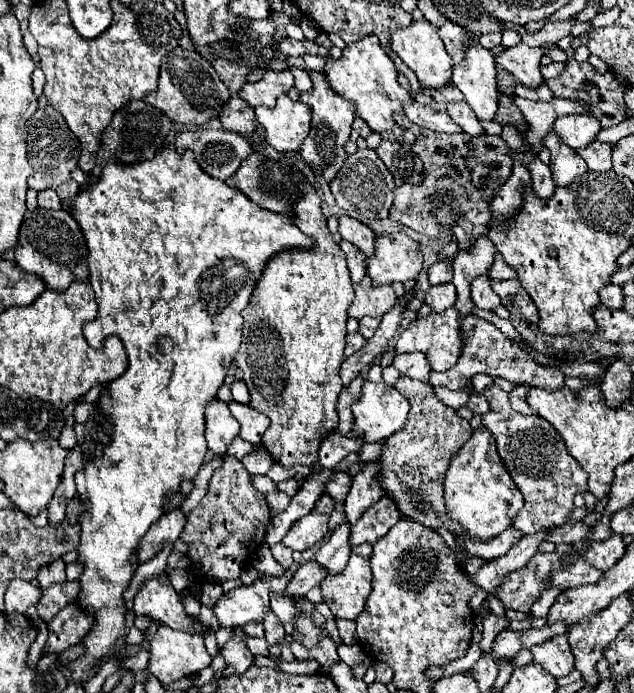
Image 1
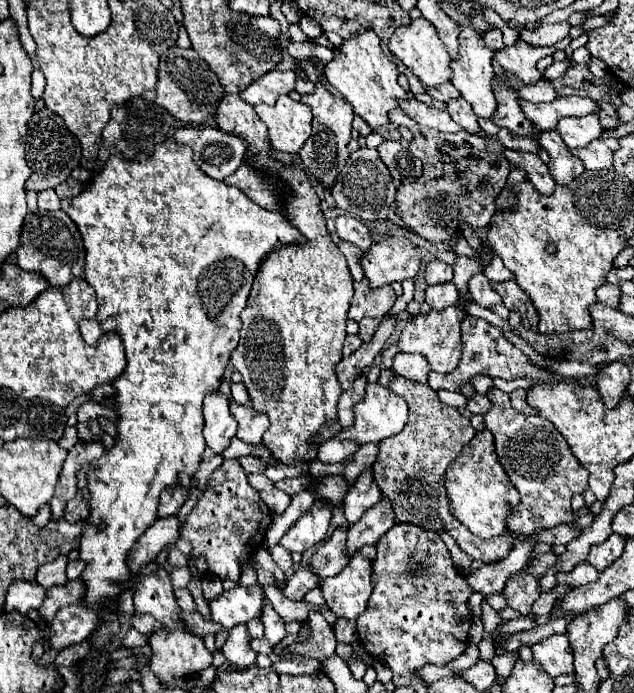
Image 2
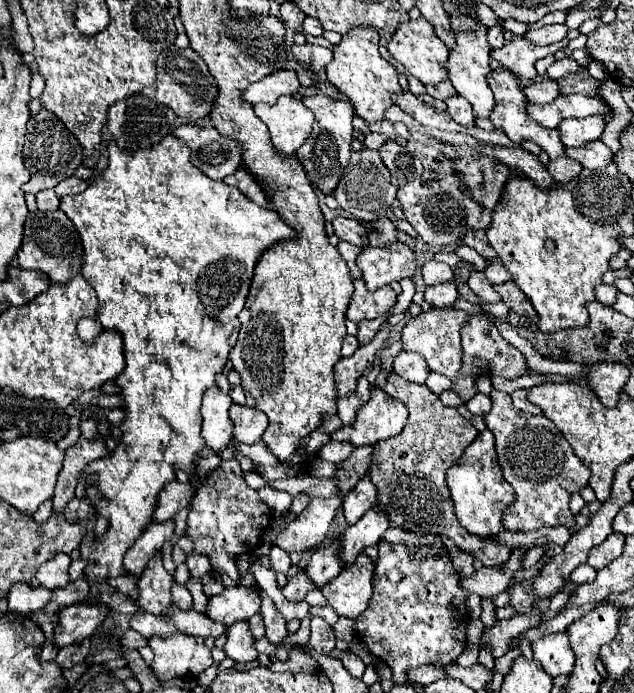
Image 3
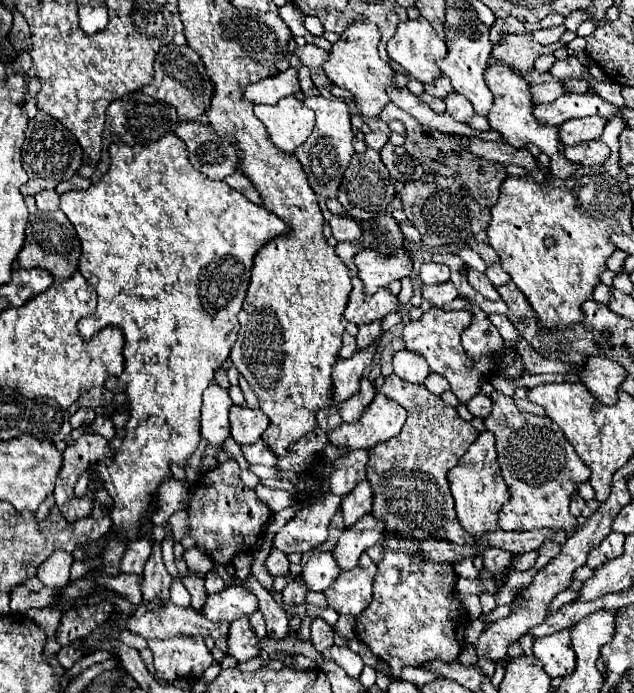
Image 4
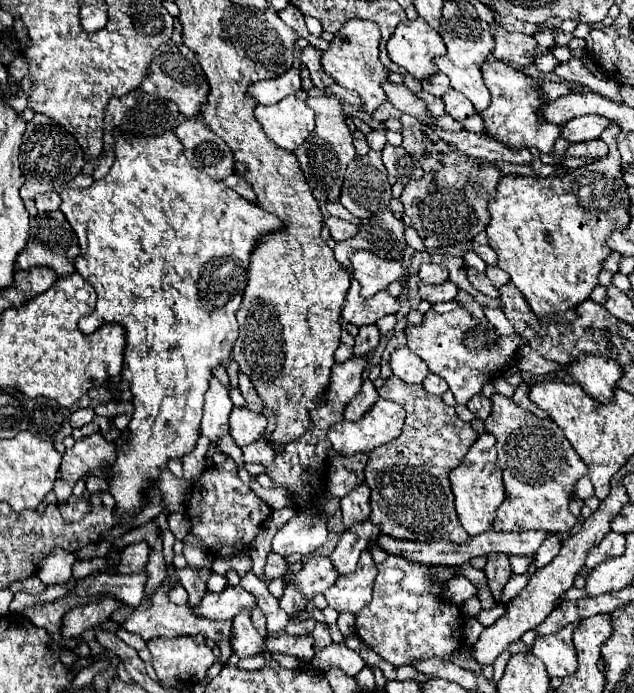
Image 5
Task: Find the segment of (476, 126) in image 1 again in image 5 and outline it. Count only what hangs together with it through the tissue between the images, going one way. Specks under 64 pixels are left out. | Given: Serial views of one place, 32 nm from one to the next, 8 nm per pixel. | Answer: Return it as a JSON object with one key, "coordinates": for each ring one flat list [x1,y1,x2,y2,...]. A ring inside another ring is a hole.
{"coordinates":[[456,90,446,92,444,104,446,104,446,114,450,114,456,120,466,120,466,118,476,114,476,110,472,108,470,100,466,96,462,96,460,92,456,92]]}

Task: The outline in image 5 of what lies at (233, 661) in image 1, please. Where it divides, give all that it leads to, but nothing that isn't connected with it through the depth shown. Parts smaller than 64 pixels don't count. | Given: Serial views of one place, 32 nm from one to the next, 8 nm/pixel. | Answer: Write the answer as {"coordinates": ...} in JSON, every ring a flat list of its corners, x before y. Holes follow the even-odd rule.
{"coordinates":[[240,612,240,616,236,616,236,620,232,622,230,646,232,654,240,660,256,656,264,650,264,638,256,632,256,628,252,628,250,612]]}

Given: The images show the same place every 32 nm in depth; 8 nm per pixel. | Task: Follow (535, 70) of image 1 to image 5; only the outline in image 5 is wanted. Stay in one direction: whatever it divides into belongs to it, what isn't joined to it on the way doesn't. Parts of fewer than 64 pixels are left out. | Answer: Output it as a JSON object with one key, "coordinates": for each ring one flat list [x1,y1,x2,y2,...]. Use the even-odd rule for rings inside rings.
{"coordinates":[[504,28,496,32,496,46,492,56,518,70,532,66,532,58,538,54,538,42,526,34,510,34]]}

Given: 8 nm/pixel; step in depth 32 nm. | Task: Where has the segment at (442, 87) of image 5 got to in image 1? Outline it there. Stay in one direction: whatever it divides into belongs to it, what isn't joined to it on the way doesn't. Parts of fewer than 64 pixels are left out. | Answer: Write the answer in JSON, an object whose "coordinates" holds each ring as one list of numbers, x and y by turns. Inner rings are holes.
{"coordinates":[[444,86,444,88,440,88,440,90,434,92,434,98,436,98,438,102,462,102,462,100,464,100,464,94,462,94,458,88,448,88,448,86]]}

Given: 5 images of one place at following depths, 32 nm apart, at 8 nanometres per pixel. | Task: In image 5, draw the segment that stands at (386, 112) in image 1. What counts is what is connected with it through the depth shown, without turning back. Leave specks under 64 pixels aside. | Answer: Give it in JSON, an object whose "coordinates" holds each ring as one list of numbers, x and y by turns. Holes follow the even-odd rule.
{"coordinates":[[354,18,354,20,348,20,346,26,336,34,336,38,330,42,330,48,324,52,324,58,322,58,324,72,336,84,348,90,354,90,362,98,362,110,366,114,374,114,378,106,388,100,382,84,388,82,390,70,378,58,378,42,380,42,378,26,368,20]]}

